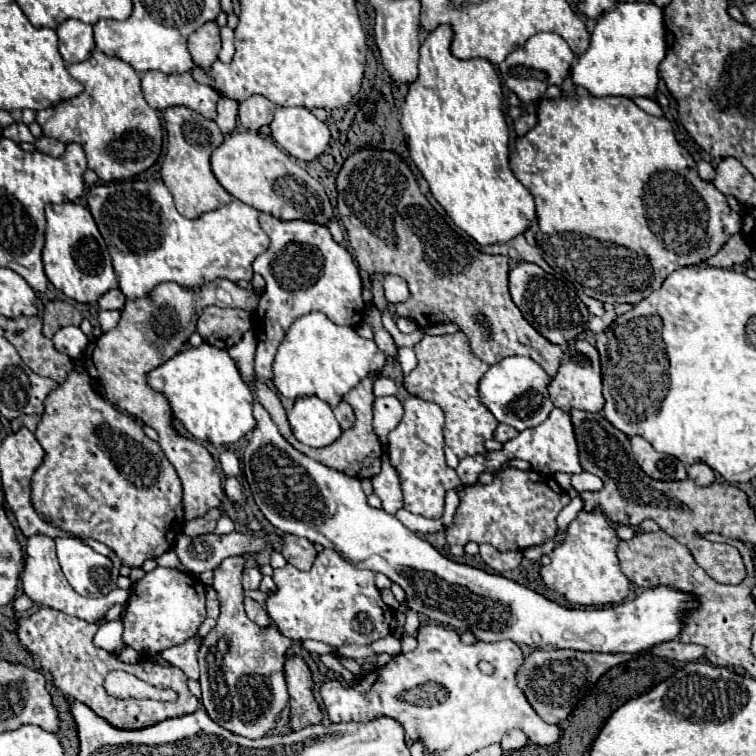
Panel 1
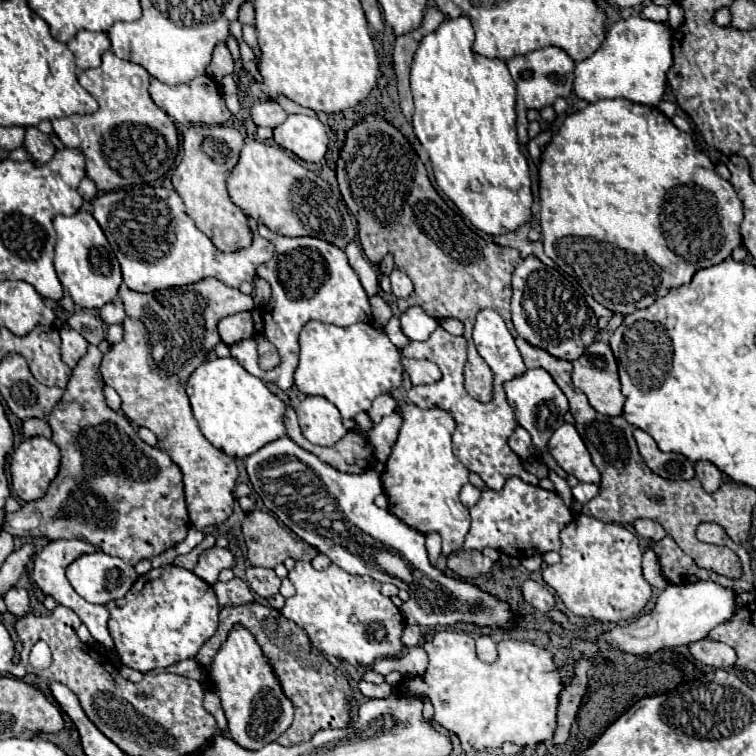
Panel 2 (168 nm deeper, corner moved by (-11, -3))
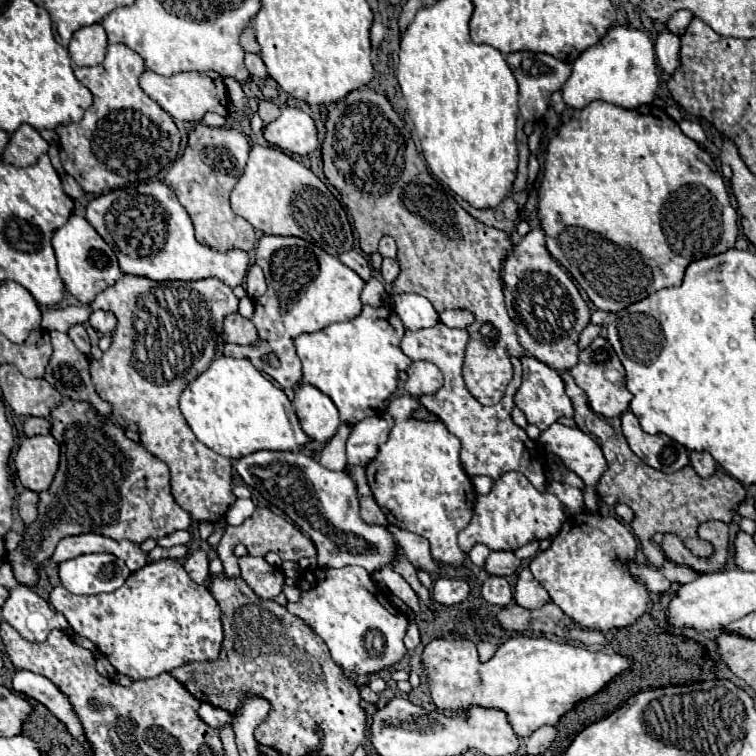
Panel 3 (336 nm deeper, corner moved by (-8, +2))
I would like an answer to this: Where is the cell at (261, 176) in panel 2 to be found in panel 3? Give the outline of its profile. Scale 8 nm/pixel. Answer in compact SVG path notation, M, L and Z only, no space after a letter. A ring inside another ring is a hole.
M255 145L251 149L245 173L231 193L231 209L239 217L247 219L259 233L301 237L319 245L333 257L339 257L353 247L347 213L327 185L311 169L269 145Z

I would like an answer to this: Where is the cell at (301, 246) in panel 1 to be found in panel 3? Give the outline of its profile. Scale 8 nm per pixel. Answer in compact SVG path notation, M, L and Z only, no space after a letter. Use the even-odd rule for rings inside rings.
M263 235L255 249L255 263L263 269L267 279L267 293L253 301L253 325L259 333L259 343L241 347L225 345L225 357L249 359L259 371L271 375L281 387L295 387L301 381L301 361L295 353L293 341L301 333L315 333L331 323L355 319L361 313L361 289L365 281L345 267L337 257L327 255L313 243L299 237ZM275 355L281 367L271 367L265 357Z

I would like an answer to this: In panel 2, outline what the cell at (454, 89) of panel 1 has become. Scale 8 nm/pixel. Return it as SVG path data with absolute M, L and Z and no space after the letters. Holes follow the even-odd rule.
M466 16L444 20L432 34L424 36L412 62L410 86L414 94L412 128L430 156L436 184L458 206L458 210L486 236L500 236L518 230L532 220L532 192L528 160L516 136L516 84L498 58L472 52L474 28Z

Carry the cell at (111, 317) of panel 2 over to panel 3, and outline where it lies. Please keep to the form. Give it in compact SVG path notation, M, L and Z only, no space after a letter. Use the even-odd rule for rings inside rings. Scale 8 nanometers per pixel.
M93 311L91 313L91 317L89 317L89 325L95 329L95 331L99 331L101 335L109 335L113 329L115 329L115 325L117 325L117 319L115 319L115 315L111 313L111 311Z

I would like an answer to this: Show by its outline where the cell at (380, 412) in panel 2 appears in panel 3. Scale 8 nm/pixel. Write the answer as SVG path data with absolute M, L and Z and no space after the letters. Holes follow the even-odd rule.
M343 423L339 427L339 431L335 433L335 437L323 447L323 451L319 455L319 463L321 465L325 465L331 471L341 471L347 465L347 459L345 459L345 439L349 437L349 433L351 433L351 427Z

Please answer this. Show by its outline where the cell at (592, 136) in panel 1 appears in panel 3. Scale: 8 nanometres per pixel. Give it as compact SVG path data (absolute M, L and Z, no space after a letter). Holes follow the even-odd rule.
M605 101L589 103L585 109L579 111L577 117L573 117L567 125L563 125L557 131L557 135L551 139L551 143L547 147L543 183L539 187L539 219L541 219L541 227L545 231L545 237L547 237L549 253L573 275L573 279L585 289L585 293L589 295L589 299L593 301L593 305L597 309L613 311L613 313L629 307L631 303L645 299L647 295L651 295L659 289L681 285L683 273L685 273L689 263L731 249L737 241L737 235L739 235L737 211L731 205L731 197L729 197L727 187L723 183L721 171L717 167L713 167L711 157L703 155L701 147L693 139L685 137L681 133L679 125L665 111L661 111L657 107L653 109L653 105L627 111L627 109L615 107L615 105L605 103Z

